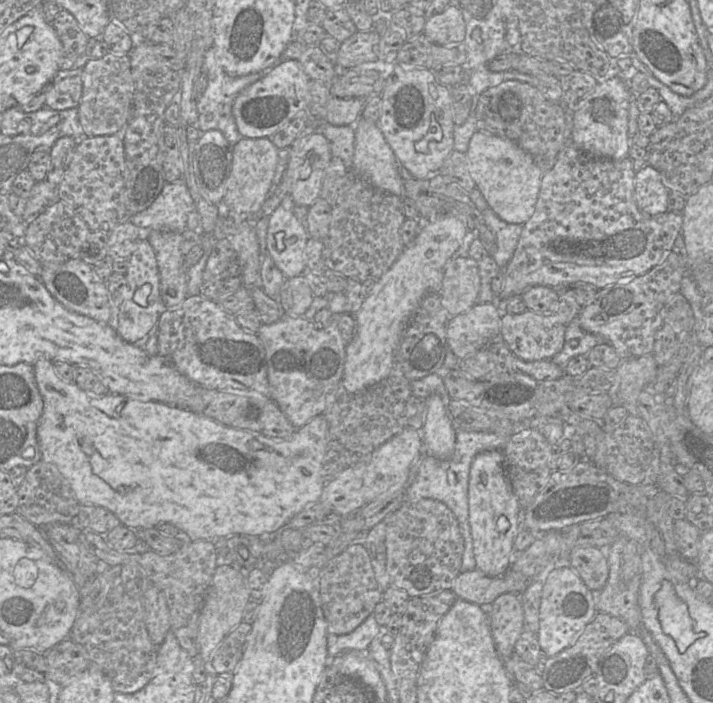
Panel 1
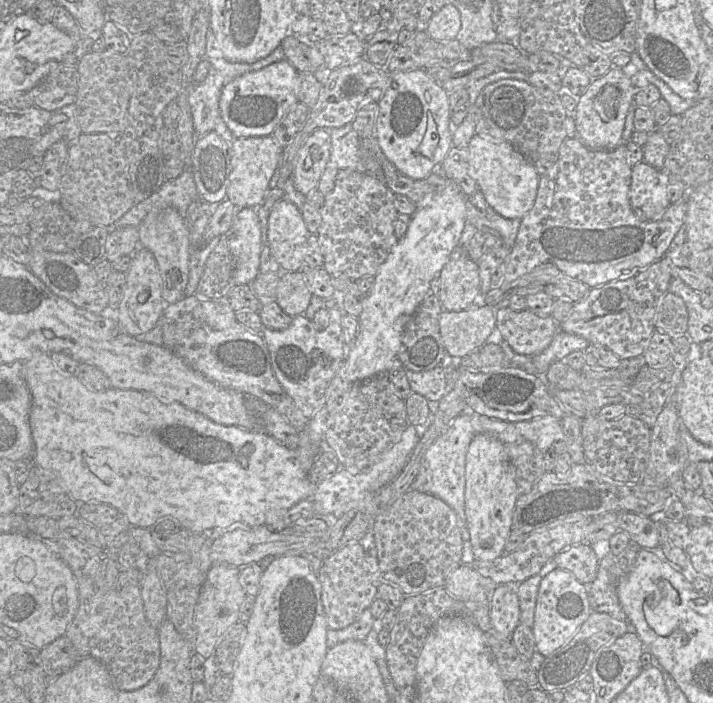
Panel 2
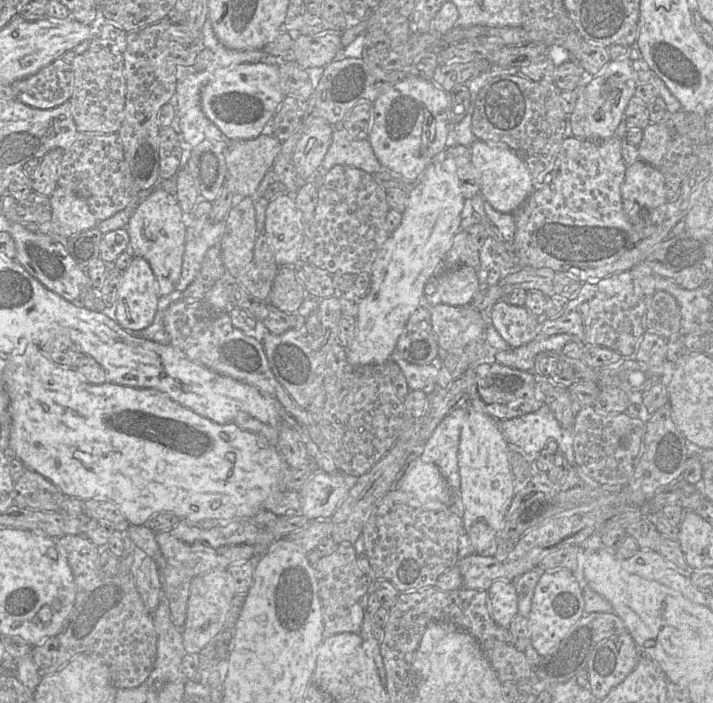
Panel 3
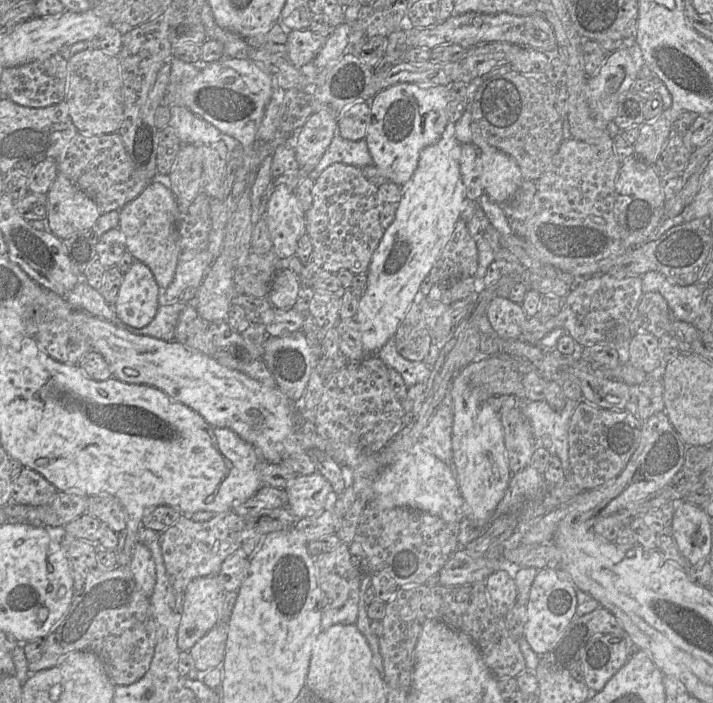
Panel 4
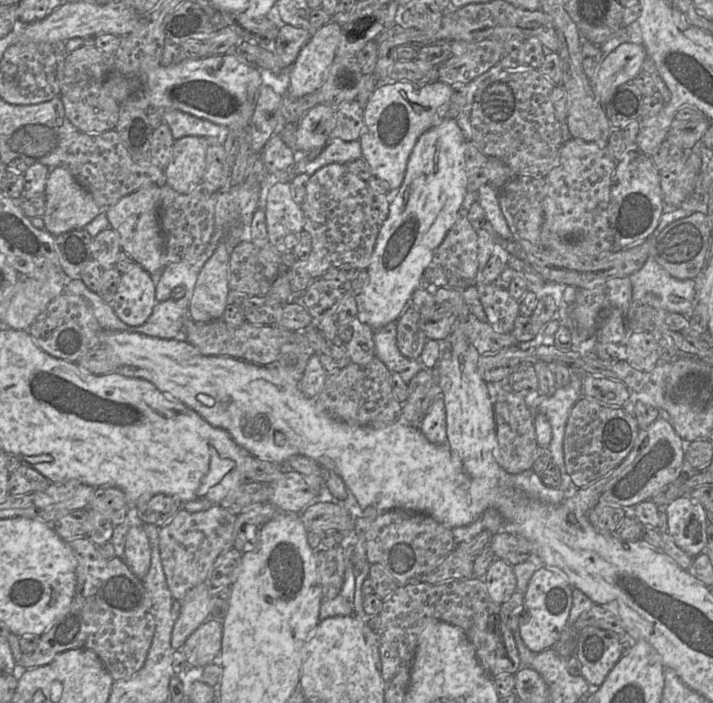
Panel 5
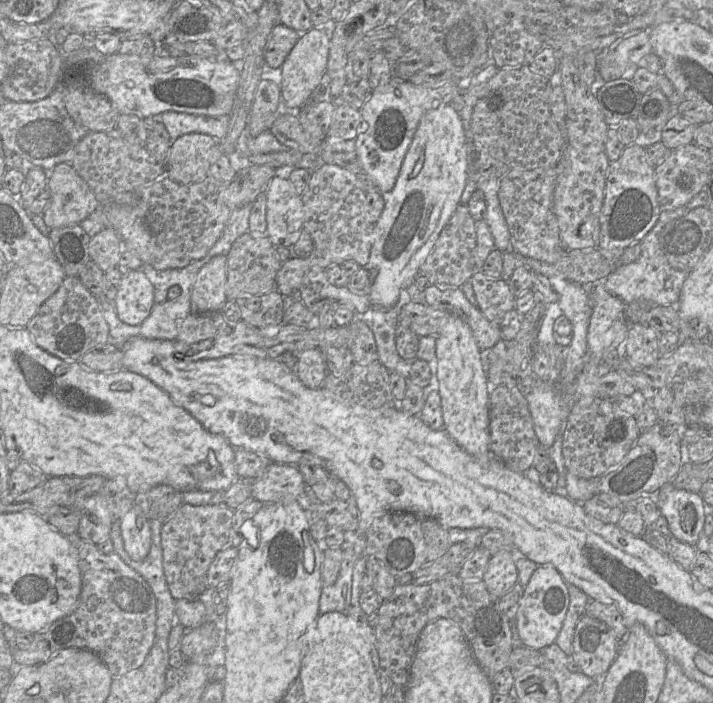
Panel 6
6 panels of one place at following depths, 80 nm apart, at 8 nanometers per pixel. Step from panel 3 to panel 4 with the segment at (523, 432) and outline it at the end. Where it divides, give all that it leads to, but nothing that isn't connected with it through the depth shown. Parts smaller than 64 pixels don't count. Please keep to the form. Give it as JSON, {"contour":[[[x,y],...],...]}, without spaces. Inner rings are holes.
{"contour":[[[567,399],[565,407],[561,411],[553,410],[546,400],[521,404],[521,410],[532,426],[536,441],[538,442],[543,435],[551,437],[554,452],[561,461],[565,478],[569,478],[571,475],[568,430],[571,417],[579,402]]]}

